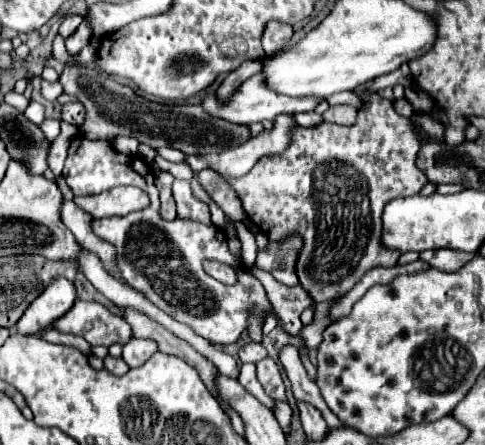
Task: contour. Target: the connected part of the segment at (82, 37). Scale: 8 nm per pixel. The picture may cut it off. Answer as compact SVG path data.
M86 22L80 24L78 32L74 32L70 38L66 38L66 50L68 54L78 54L78 50L82 50L82 46L86 46L90 42L90 28Z

